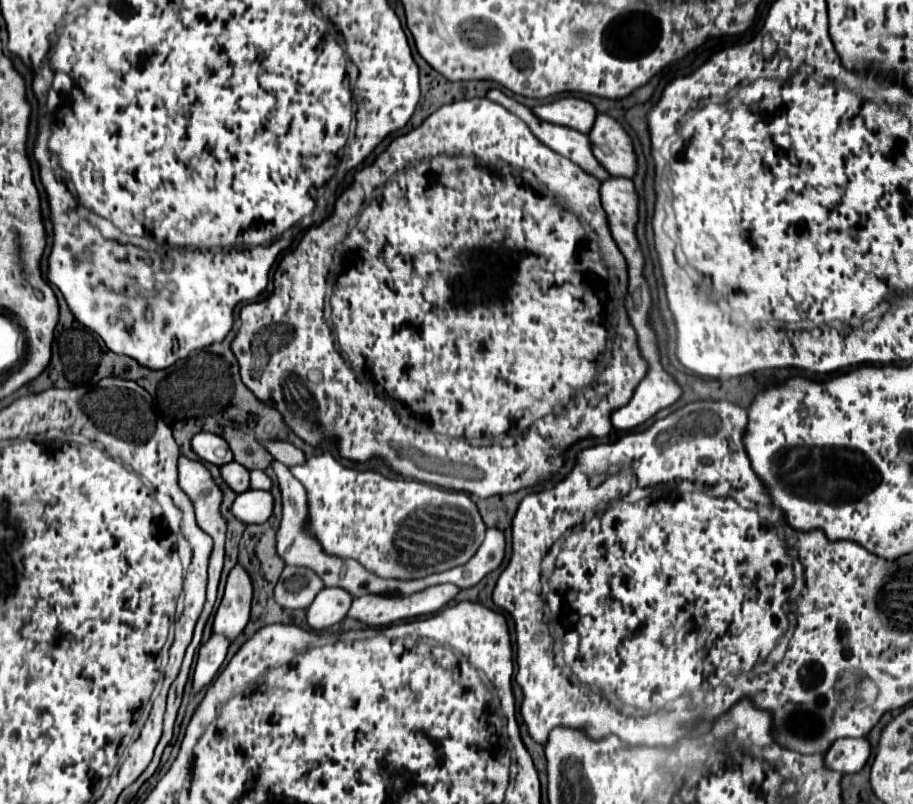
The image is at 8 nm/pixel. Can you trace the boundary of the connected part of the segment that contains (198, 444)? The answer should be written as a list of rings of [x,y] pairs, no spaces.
[[[197,433],[191,441],[193,451],[207,463],[213,463],[217,467],[231,463],[233,461],[233,453],[227,445],[227,441],[215,433]]]

